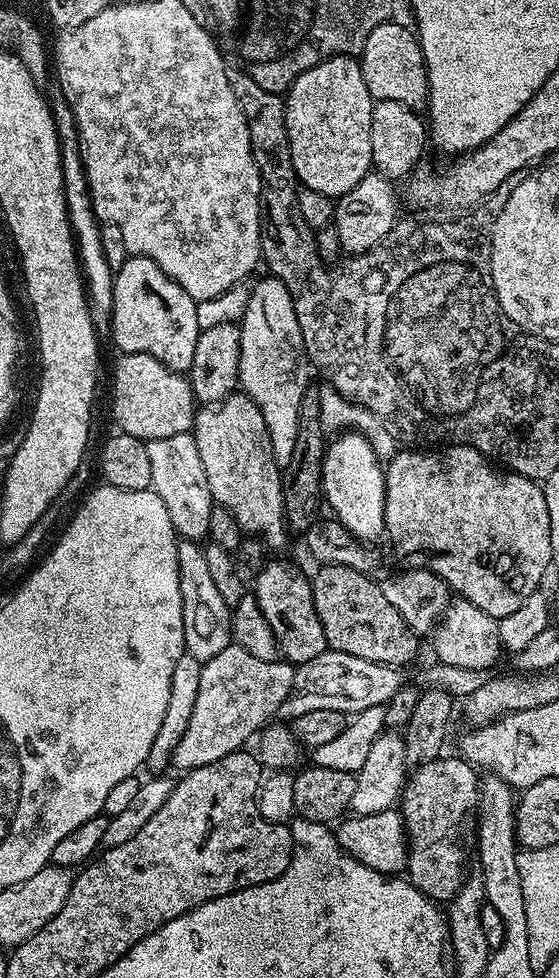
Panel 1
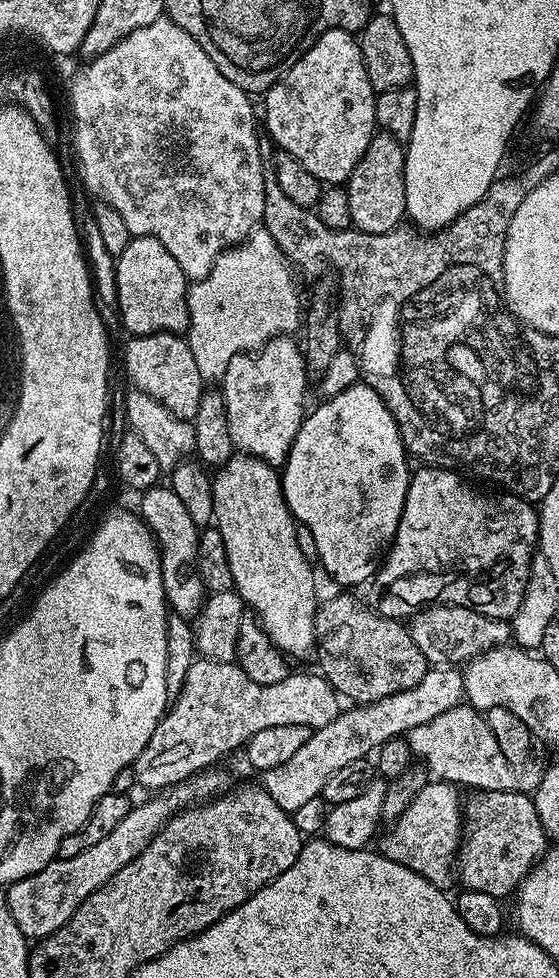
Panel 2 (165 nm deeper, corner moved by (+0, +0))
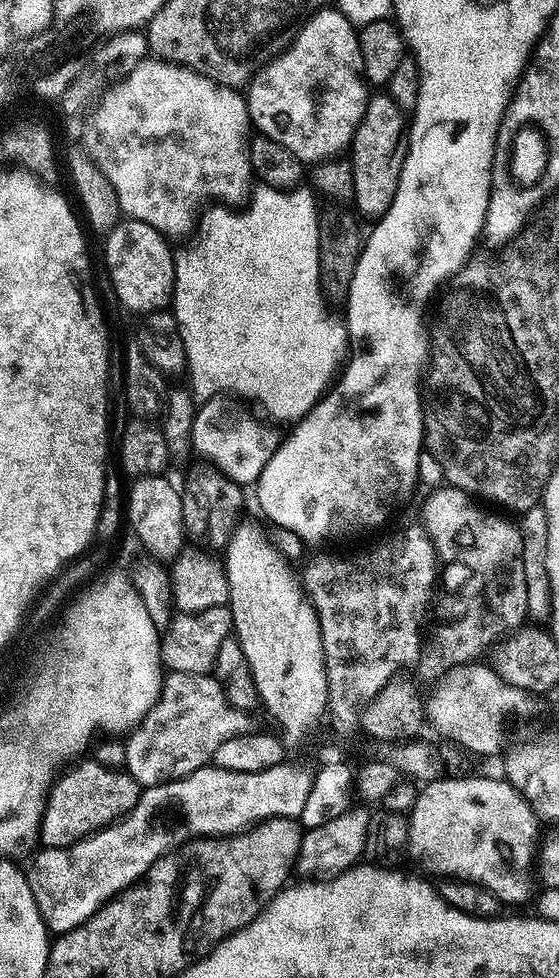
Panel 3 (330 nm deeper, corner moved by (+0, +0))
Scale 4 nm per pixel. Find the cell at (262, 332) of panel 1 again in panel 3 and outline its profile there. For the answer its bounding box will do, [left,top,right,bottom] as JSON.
[191,398,270,486]

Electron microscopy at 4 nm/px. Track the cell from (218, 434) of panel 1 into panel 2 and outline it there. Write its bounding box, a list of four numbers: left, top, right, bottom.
[211,454,318,657]

